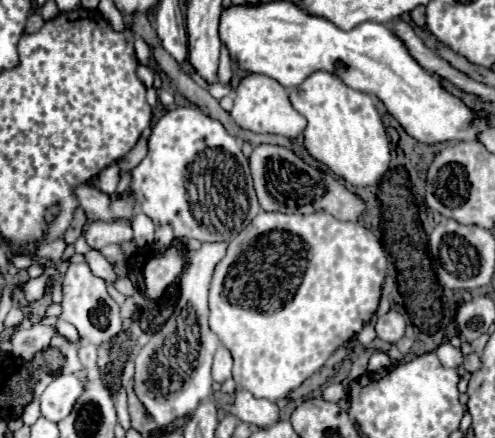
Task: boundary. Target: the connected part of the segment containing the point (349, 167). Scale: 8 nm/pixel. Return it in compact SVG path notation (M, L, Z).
M312 72L302 84L290 88L292 106L308 120L304 140L308 152L352 186L370 186L384 176L390 164L390 142L374 98L348 88L330 72Z

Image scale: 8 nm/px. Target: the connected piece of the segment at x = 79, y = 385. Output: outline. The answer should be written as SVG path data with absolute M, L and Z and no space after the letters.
M74 374L58 376L40 396L42 416L52 422L60 422L72 412L76 400L80 398L80 392L84 392L84 382Z

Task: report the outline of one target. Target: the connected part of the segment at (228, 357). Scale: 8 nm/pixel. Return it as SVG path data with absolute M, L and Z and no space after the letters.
M220 346L218 350L216 350L216 354L214 354L214 364L212 364L212 378L214 378L214 382L224 382L224 380L228 380L230 376L232 376L232 354L224 348L224 346Z

